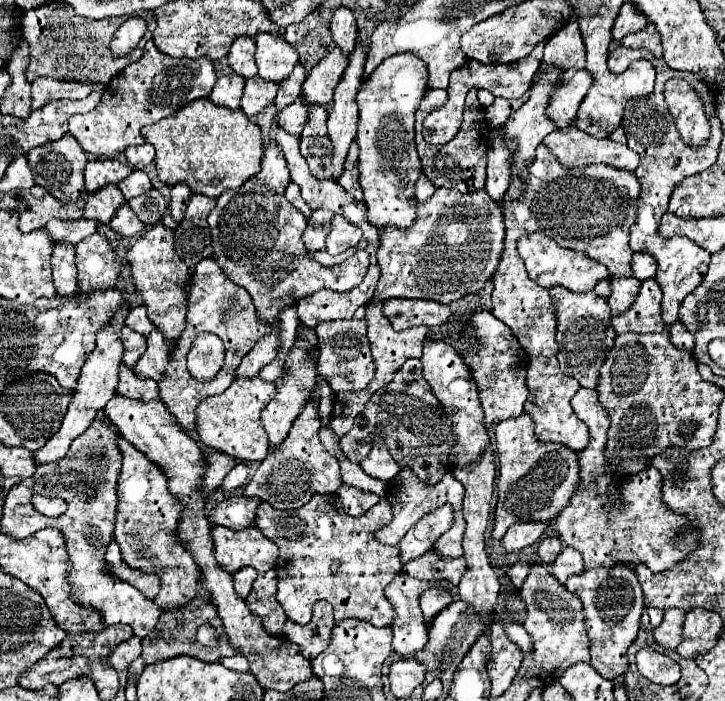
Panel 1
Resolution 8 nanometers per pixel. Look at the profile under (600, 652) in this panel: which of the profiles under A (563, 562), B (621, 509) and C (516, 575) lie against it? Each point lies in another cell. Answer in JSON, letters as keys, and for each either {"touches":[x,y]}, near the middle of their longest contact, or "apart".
{"A":{"touches":[573,574]},"B":{"touches":[611,565]},"C":"apart"}

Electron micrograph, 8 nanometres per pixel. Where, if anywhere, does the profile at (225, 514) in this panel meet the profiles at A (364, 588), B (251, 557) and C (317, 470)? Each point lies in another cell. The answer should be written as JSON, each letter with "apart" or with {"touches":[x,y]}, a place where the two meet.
{"A":{"touches":[256,512]},"B":{"touches":[233,528]},"C":{"touches":[251,496]}}

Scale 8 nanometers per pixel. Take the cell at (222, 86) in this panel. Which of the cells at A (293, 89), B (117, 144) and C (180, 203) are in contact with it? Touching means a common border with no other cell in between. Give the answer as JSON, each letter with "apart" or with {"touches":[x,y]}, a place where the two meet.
{"A":"apart","B":{"touches":[213,85]},"C":"apart"}

